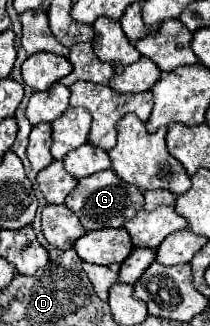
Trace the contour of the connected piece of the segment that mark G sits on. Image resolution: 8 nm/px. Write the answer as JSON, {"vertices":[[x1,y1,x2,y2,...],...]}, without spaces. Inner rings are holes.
{"vertices":[[113,170,97,172,87,178,81,178,77,188,67,196,65,206,73,210,79,222,87,230,101,230,101,228,123,228,123,224,133,218,143,208,143,194,139,188,121,180]]}

